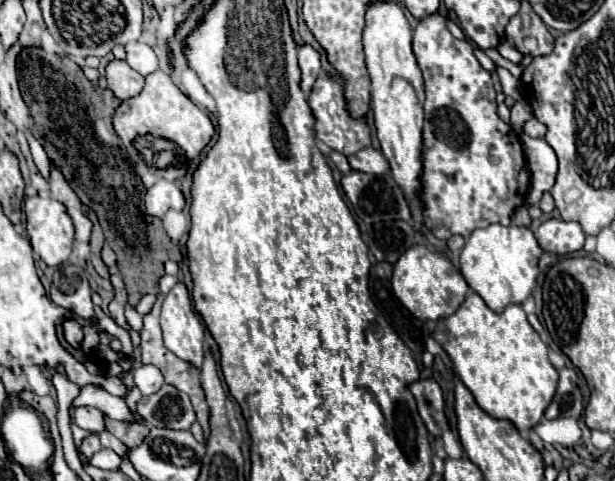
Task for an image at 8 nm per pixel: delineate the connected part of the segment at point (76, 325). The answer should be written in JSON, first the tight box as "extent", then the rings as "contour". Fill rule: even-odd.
{"extent":[63,319,83,349],"contour":[[[67,319],[63,323],[63,335],[67,339],[67,343],[75,349],[81,349],[81,343],[83,343],[83,327],[79,321],[75,319]]]}

